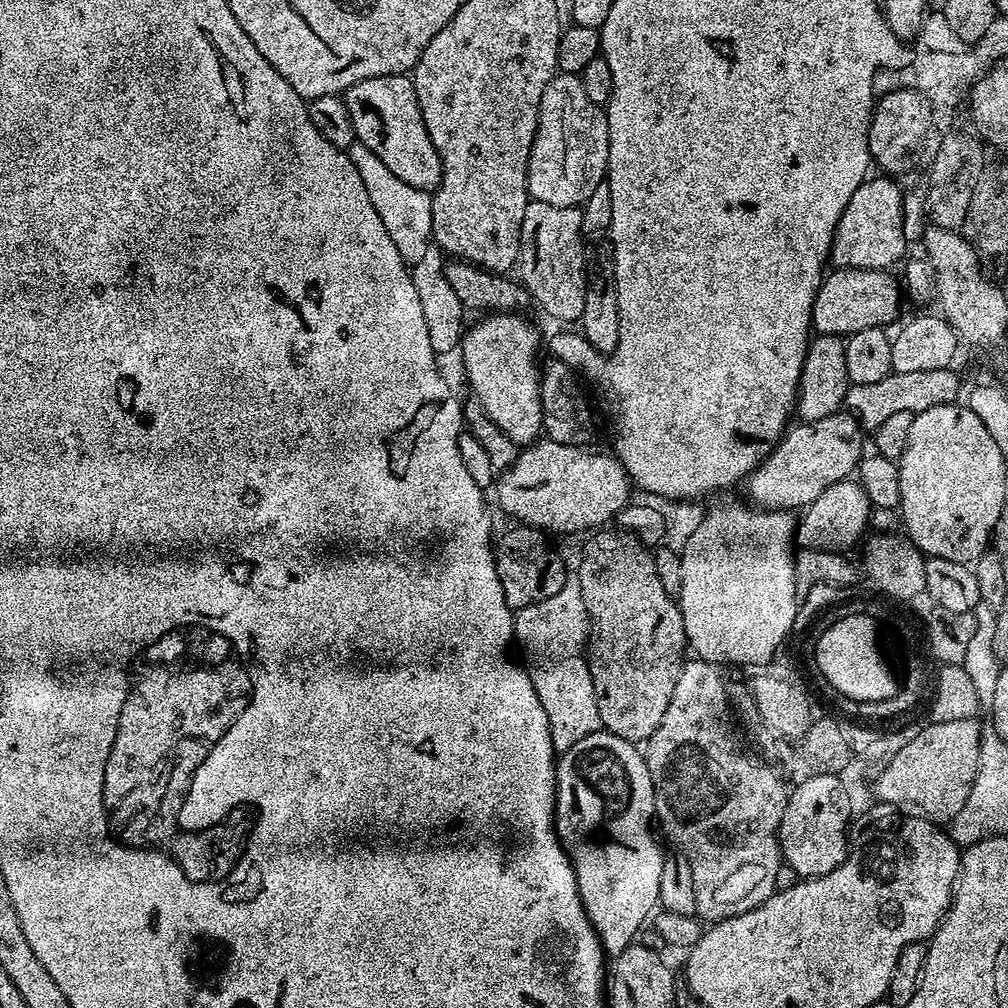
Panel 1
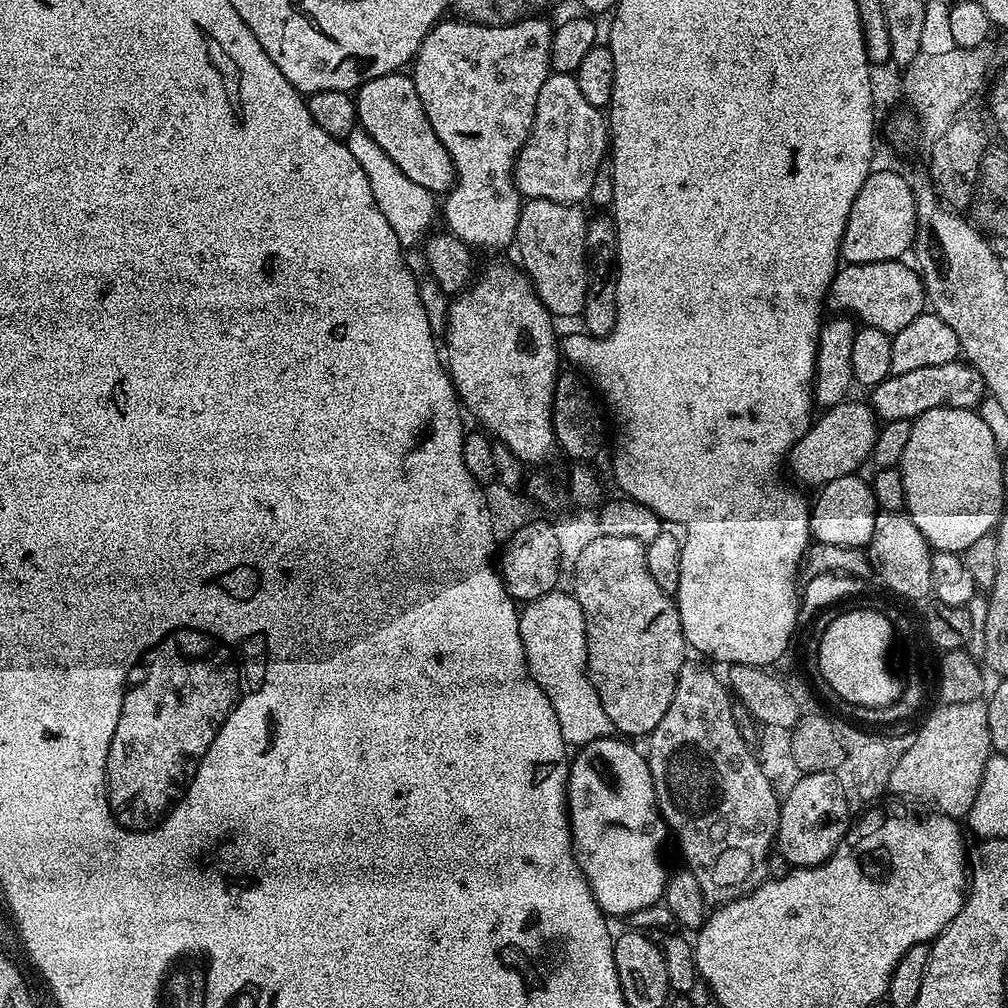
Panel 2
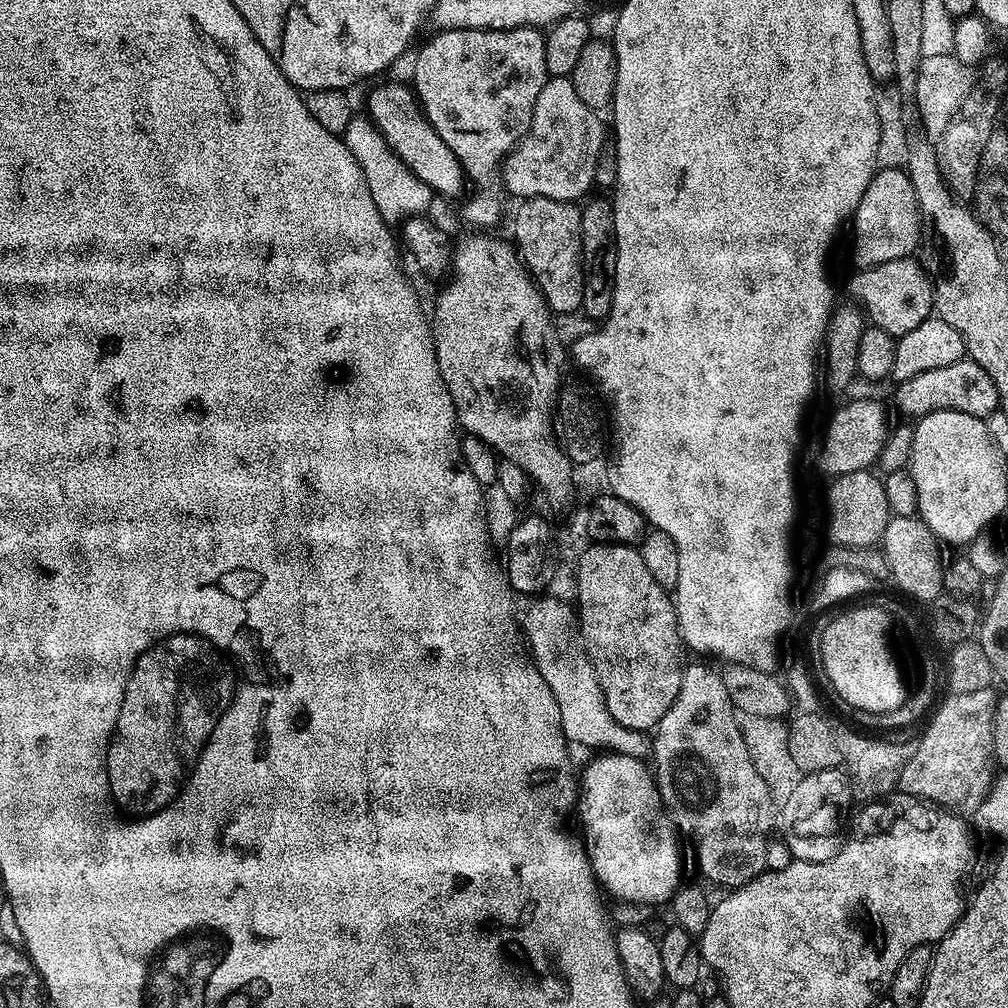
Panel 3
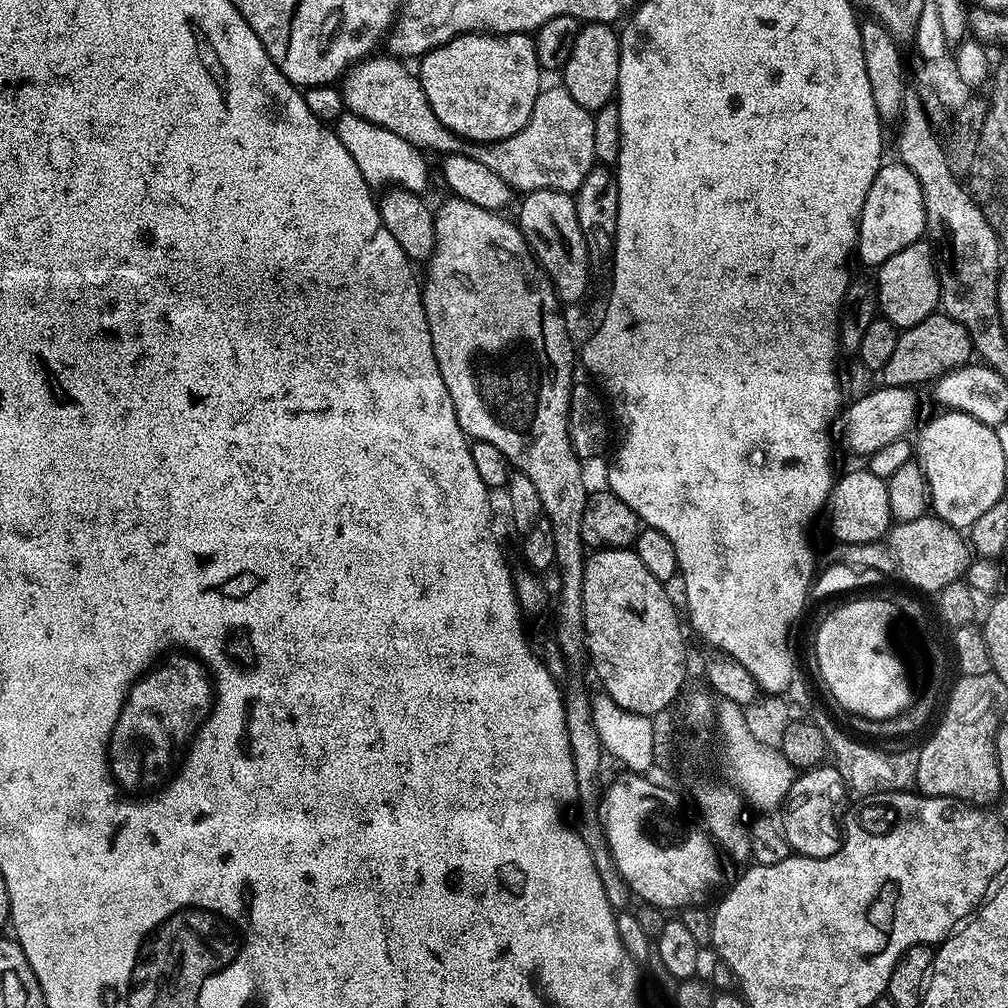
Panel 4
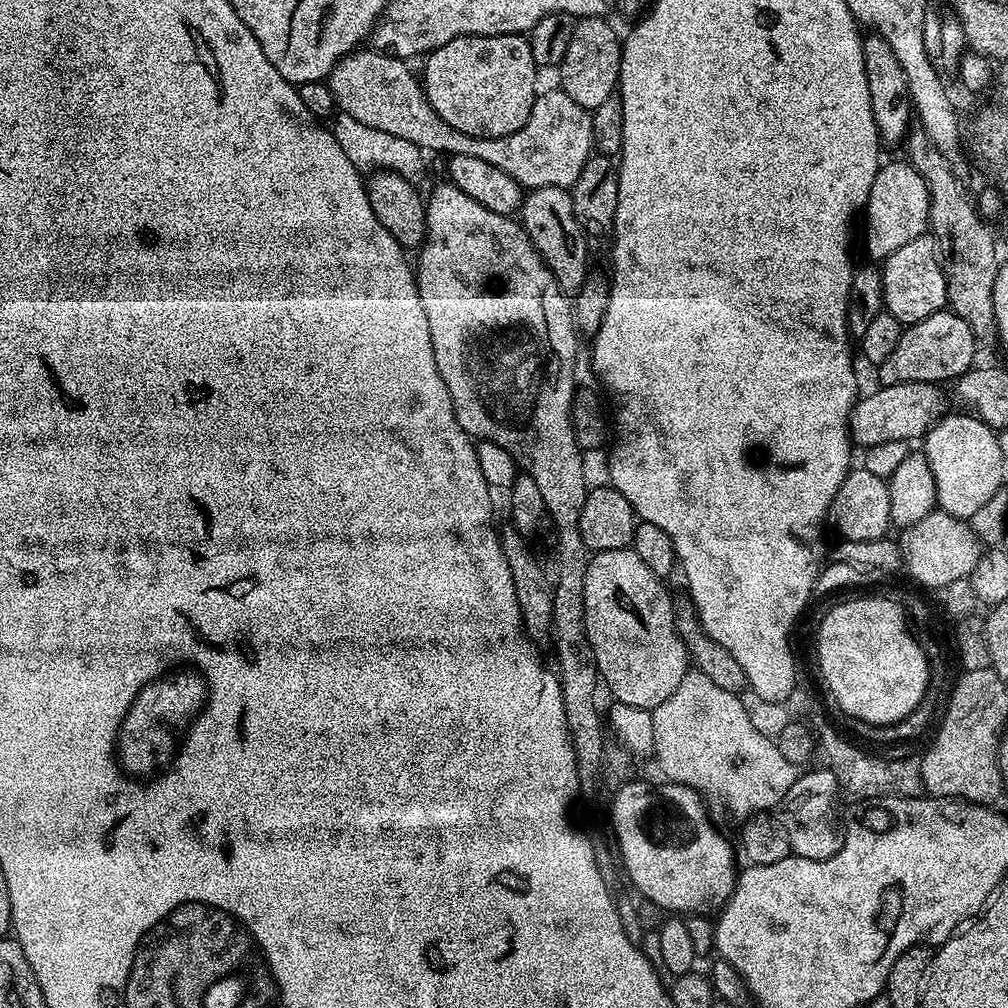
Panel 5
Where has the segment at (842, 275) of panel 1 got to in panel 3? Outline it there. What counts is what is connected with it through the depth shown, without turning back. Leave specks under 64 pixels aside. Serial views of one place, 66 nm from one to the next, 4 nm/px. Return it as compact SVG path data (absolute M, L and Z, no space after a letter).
M904 256L894 262L882 262L873 268L866 268L855 273L857 276L849 282L848 288L855 299L863 306L866 315L873 325L886 330L897 338L906 335L914 326L922 326L924 320L929 319L934 312L934 280L927 268L919 259Z

